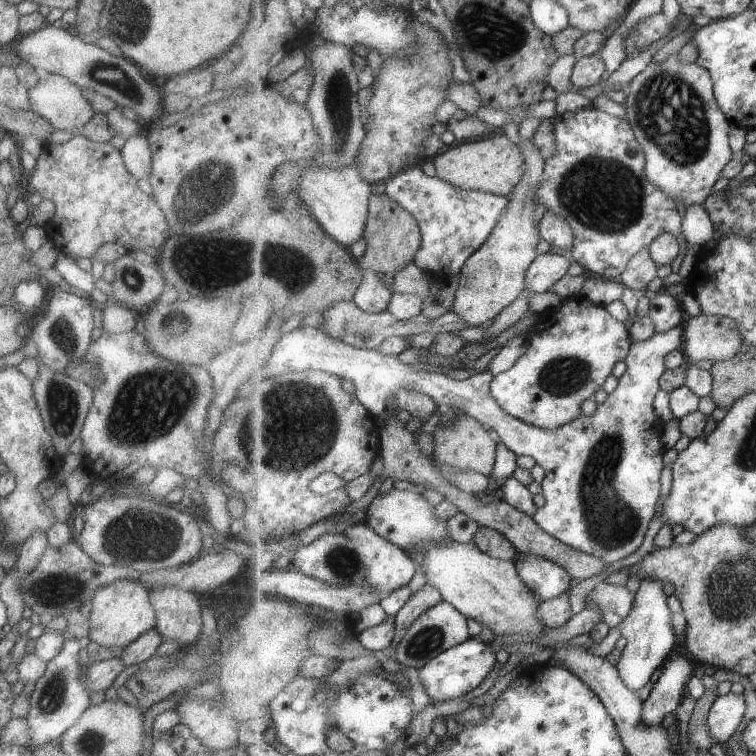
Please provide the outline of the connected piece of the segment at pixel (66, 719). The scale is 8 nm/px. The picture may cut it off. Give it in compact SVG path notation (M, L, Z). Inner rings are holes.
M66 639L65 646L56 658L47 662L47 670L36 682L34 692L30 696L30 710L25 717L26 726L30 730L30 742L26 747L32 751L36 746L44 746L48 742L56 742L71 728L90 707L91 694L86 690L86 684L80 680L80 674L84 674L86 667L80 666L80 650L82 644L78 639Z

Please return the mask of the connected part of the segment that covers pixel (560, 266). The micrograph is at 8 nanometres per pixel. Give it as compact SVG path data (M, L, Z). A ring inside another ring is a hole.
M548 252L540 256L530 266L525 290L530 290L534 294L551 292L552 288L568 275L572 262L574 257L568 258L556 252Z

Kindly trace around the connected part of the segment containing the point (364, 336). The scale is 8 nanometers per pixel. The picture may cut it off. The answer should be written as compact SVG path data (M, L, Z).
M355 301L350 302L338 302L334 308L330 308L328 312L324 314L324 328L323 330L332 338L336 338L346 342L349 346L354 346L355 348L365 350L373 350L378 348L382 342L386 342L388 338L394 336L409 336L417 335L420 333L450 333L457 332L461 330L468 329L468 324L456 316L454 311L451 310L439 319L432 320L431 318L426 318L426 316L419 315L411 320L401 320L394 316L394 314L389 310L387 312L382 312L378 315L372 315L364 312Z

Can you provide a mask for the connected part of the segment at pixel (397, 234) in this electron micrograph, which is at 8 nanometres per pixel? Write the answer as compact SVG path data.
M386 193L372 196L369 220L365 238L369 243L369 250L364 258L358 260L360 268L389 278L395 278L406 266L416 264L416 258L423 248L423 233L414 214L394 202Z

